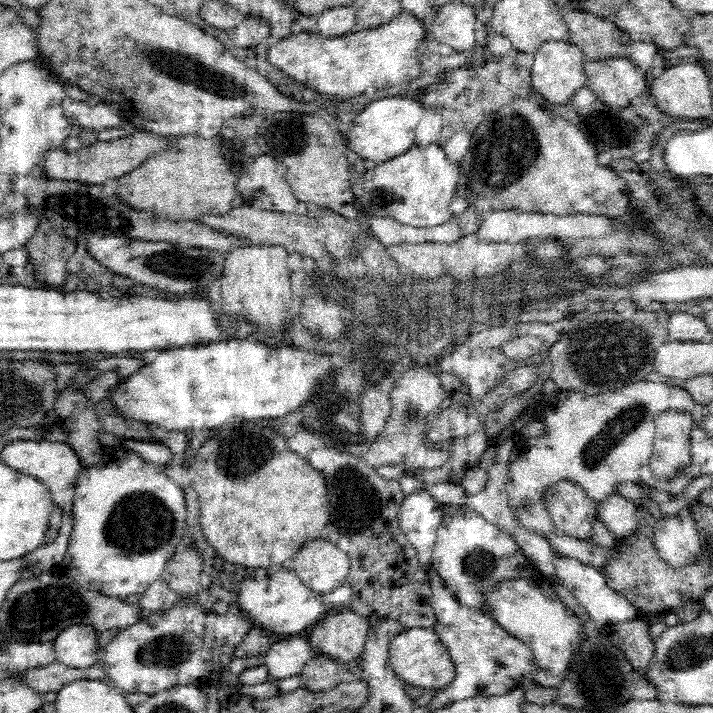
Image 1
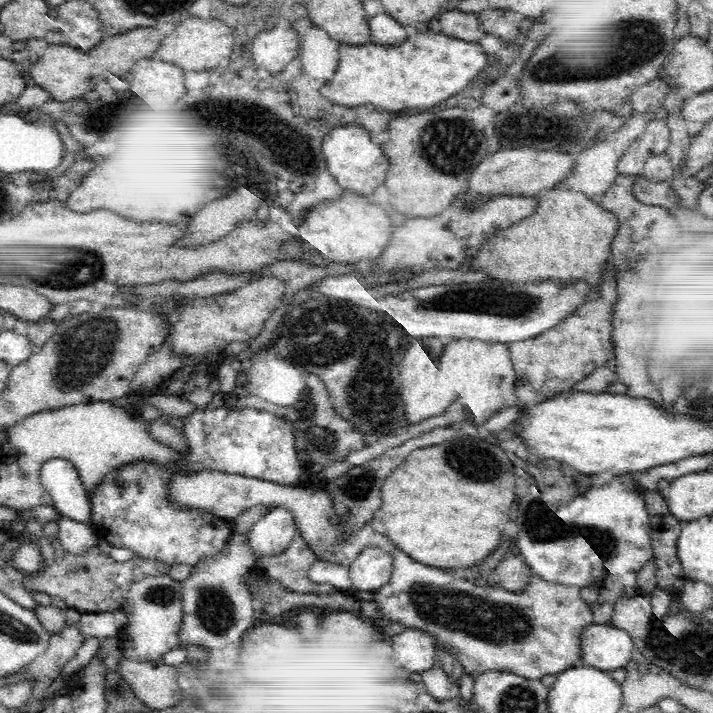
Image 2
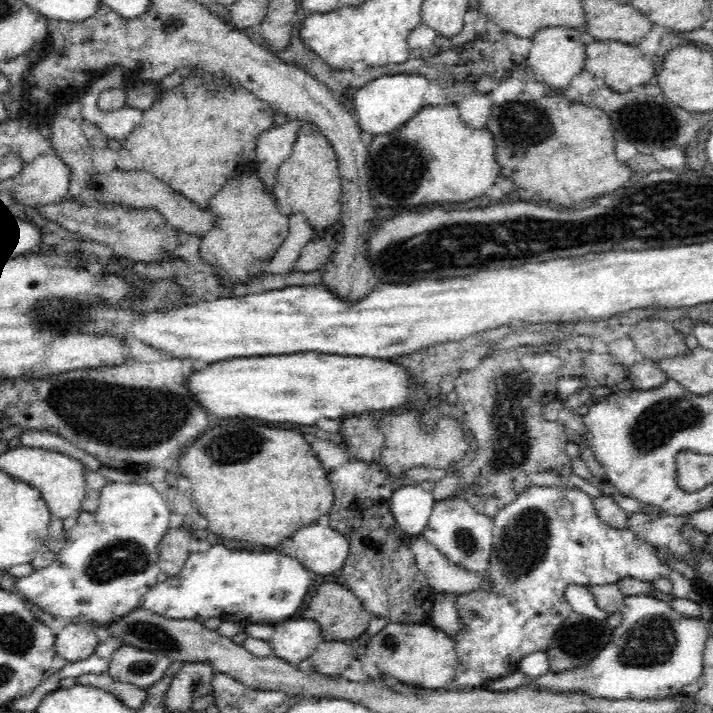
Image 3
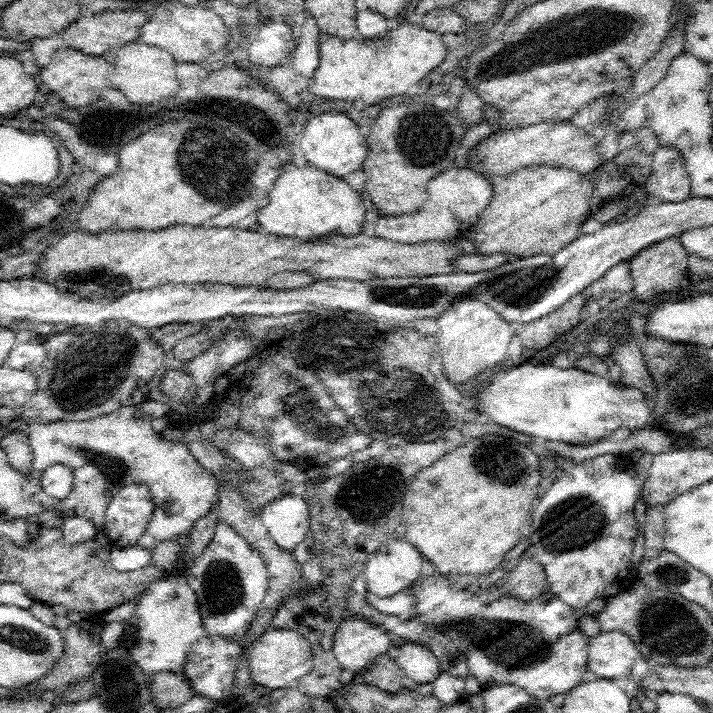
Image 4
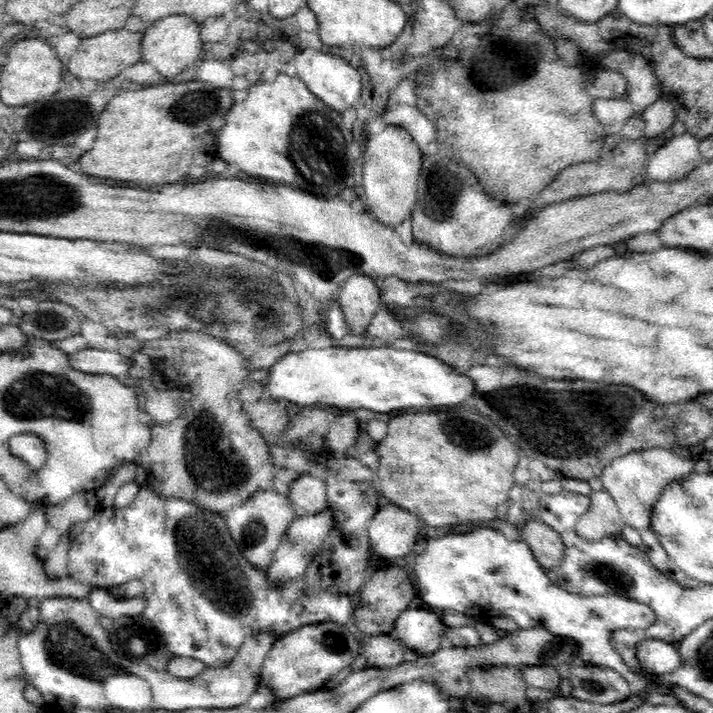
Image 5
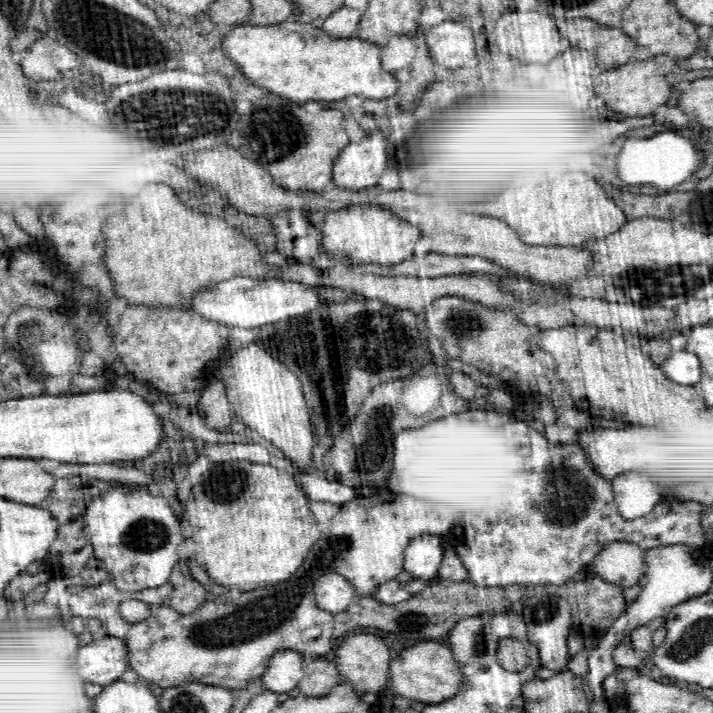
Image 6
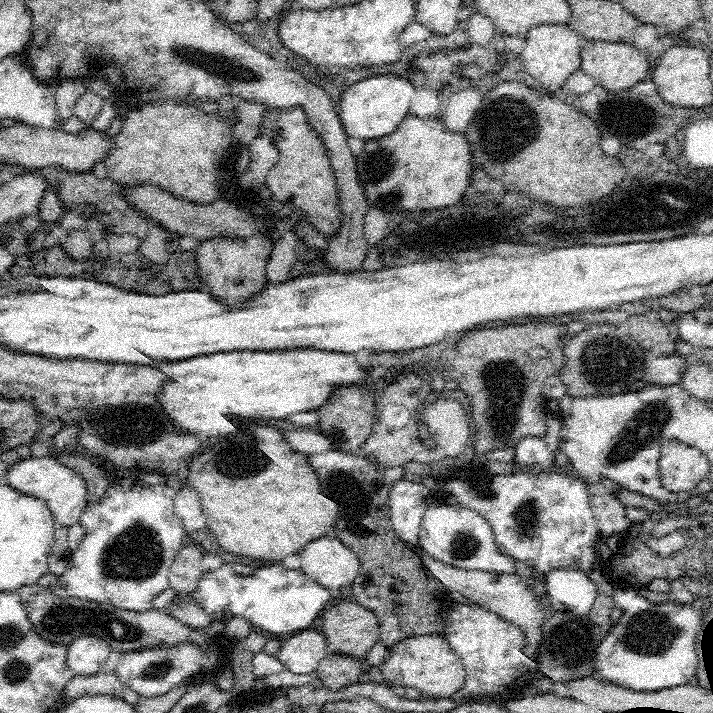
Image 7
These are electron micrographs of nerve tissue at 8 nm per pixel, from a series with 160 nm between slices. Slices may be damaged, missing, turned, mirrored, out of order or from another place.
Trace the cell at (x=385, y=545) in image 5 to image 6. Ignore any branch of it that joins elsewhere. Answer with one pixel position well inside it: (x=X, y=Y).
(x=333, y=593)

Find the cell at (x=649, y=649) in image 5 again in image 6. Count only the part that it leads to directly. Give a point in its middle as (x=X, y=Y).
(x=105, y=662)

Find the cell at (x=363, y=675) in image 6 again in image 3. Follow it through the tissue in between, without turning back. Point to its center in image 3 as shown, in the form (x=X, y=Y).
(x=341, y=615)

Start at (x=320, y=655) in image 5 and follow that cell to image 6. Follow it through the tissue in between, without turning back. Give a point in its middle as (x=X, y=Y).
(x=426, y=672)

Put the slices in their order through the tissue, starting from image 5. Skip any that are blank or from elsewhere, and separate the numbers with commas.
5, 3, 7, 1, 4, 2, 6

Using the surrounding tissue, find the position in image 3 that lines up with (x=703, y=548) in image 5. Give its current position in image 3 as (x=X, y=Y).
(x=10, y=532)

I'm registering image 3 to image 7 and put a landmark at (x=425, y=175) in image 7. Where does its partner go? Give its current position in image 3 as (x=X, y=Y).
(x=434, y=182)

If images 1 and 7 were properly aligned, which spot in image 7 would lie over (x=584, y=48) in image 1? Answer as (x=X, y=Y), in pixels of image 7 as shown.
(x=584, y=36)

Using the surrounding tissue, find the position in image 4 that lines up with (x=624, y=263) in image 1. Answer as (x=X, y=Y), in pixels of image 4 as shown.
(x=91, y=279)

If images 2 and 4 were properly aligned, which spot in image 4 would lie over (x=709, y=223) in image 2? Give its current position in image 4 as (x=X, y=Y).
(x=690, y=206)

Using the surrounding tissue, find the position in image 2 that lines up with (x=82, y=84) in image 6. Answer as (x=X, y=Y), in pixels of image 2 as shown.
(x=643, y=97)

